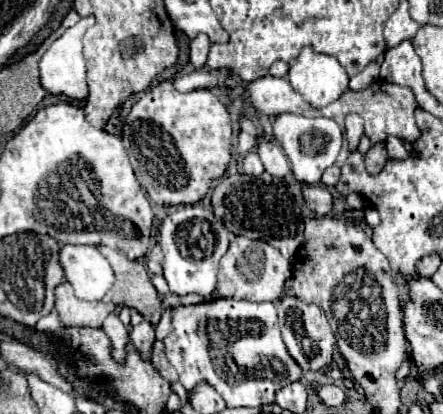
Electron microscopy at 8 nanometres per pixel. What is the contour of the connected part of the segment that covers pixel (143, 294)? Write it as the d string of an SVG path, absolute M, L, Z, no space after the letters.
M98 246L98 250L104 254L104 258L110 262L116 282L108 296L104 298L122 298L126 306L138 310L146 322L156 326L160 322L162 314L162 302L160 294L150 282L150 274L142 262L132 262L124 254L108 248L108 246Z

